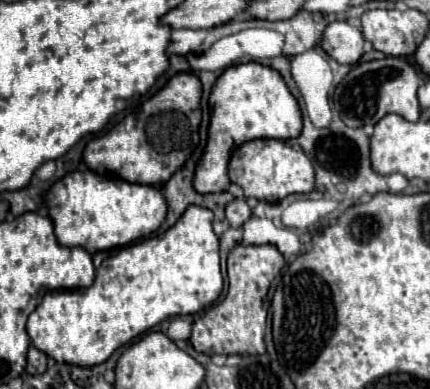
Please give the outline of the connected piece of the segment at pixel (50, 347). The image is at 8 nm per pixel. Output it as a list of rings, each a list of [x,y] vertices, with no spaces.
[[[187,206],[179,222],[165,234],[125,246],[113,258],[111,272],[101,274],[101,282],[97,270],[95,282],[87,290],[45,294],[27,320],[27,332],[33,346],[57,362],[95,366],[105,362],[119,346],[151,330],[165,318],[197,314],[215,302],[221,290],[219,238],[213,232],[213,214],[203,206]]]

